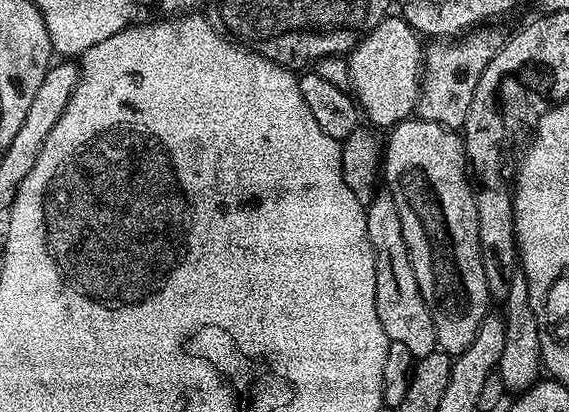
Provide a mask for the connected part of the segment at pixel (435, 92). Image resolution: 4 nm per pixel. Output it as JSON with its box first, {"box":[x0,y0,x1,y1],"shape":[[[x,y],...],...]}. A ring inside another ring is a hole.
{"box":[416,25,506,129],"shape":[[[482,25],[458,38],[456,41],[433,41],[424,48],[423,66],[421,69],[421,98],[417,101],[416,114],[422,119],[438,123],[450,129],[464,128],[467,121],[467,108],[471,105],[471,97],[475,97],[475,85],[479,85],[479,77],[483,77],[483,69],[495,57],[495,53],[505,43],[506,32],[501,32],[497,25]]]}

